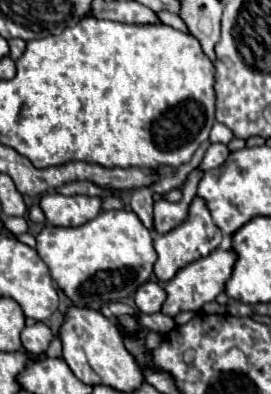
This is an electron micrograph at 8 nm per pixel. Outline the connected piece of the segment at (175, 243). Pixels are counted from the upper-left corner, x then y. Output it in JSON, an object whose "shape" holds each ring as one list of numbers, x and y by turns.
{"shape":[[195,195,193,201,191,201,191,205,189,205,187,219,181,225,177,225,175,229,171,229,169,233,159,235,159,237,153,239,153,247,157,251,157,261,155,261,155,275,157,275,157,279,161,279,163,283,167,283,169,279,175,277,175,273,179,269,183,269,191,261,207,257,219,245,221,245,221,229,213,223,205,199]]}

